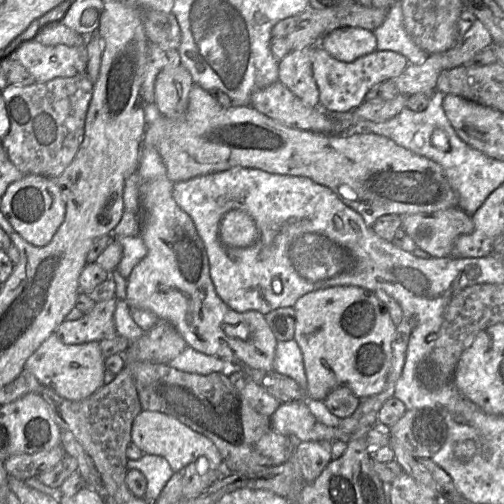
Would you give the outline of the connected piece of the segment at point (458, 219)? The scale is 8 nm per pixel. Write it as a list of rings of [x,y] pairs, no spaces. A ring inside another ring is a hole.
[[[460,207],[402,216],[406,235],[431,258],[450,257],[455,240],[473,231],[471,216]]]

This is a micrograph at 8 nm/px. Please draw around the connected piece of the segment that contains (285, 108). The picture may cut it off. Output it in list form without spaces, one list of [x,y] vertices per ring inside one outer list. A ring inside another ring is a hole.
[[[280,82],[255,92],[249,106],[291,128],[319,133],[340,133],[340,124],[329,113],[319,106],[305,105]]]

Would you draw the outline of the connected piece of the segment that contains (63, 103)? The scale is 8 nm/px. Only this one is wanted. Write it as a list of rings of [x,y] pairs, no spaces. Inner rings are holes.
[[[86,73],[28,86],[8,84],[1,94],[10,129],[1,144],[9,161],[24,174],[57,179],[71,164],[83,141],[93,88]]]

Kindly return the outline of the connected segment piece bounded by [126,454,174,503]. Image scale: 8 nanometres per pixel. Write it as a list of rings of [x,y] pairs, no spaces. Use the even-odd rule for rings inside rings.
[[[143,454],[138,460],[127,460],[127,470],[139,470],[146,478],[147,485],[143,498],[153,503],[159,497],[162,489],[172,477],[172,471],[168,461],[159,455]]]

